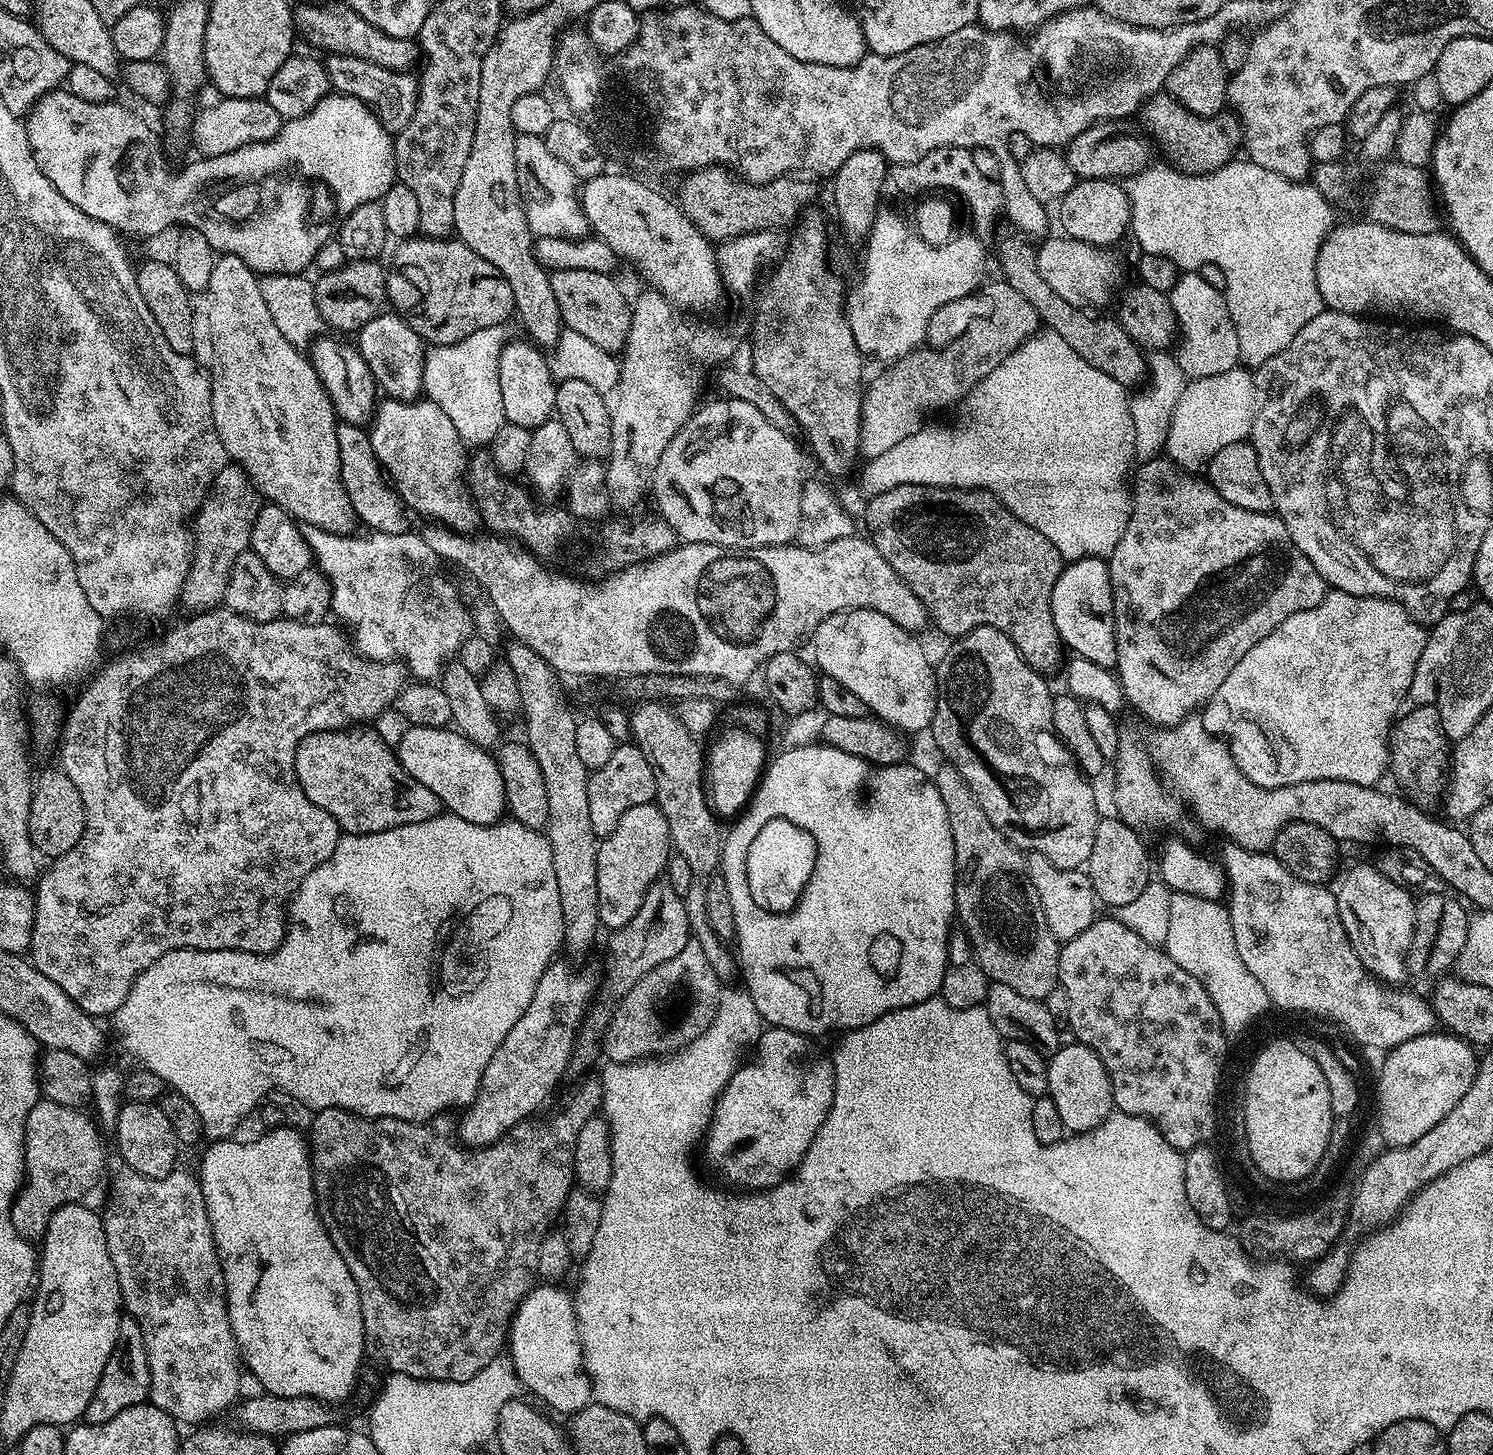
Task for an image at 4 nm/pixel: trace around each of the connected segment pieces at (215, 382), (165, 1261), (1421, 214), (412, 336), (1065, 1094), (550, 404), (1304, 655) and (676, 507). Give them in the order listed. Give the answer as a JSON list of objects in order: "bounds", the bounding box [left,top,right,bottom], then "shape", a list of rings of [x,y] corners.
[{"bounds":[204,252,355,532],"shape":[[[229,252],[223,256],[219,255],[214,266],[211,268],[210,282],[207,283],[207,290],[204,293],[206,299],[206,322],[208,324],[208,336],[210,338],[210,350],[212,352],[212,368],[210,376],[212,379],[211,416],[215,432],[222,442],[225,455],[235,464],[243,469],[245,473],[254,481],[261,497],[267,499],[269,503],[279,505],[293,515],[293,519],[306,526],[314,528],[324,528],[327,532],[344,532],[347,524],[355,523],[355,512],[349,495],[346,494],[345,487],[341,484],[341,462],[338,461],[338,440],[336,425],[338,417],[332,400],[320,380],[320,376],[313,367],[311,359],[304,358],[294,344],[284,338],[278,326],[274,325],[274,320],[270,316],[270,310],[266,307],[266,302],[262,299],[261,286],[257,273],[249,267],[247,263],[235,252]]]},{"bounds":[102,1166,242,1426],"shape":[[[120,1166],[112,1176],[112,1189],[108,1192],[108,1209],[103,1209],[102,1219],[106,1246],[110,1250],[110,1262],[114,1262],[114,1270],[120,1287],[122,1308],[127,1315],[136,1319],[136,1326],[142,1330],[144,1349],[150,1362],[150,1390],[149,1403],[160,1408],[179,1423],[188,1422],[196,1426],[205,1423],[214,1414],[229,1408],[239,1397],[238,1380],[242,1371],[242,1361],[238,1355],[236,1339],[228,1321],[228,1296],[224,1293],[224,1271],[220,1269],[220,1255],[216,1252],[216,1243],[212,1237],[210,1218],[206,1210],[204,1195],[200,1189],[199,1179],[188,1172],[173,1170],[166,1178],[146,1178],[138,1174],[133,1168]]]},{"bounds":[1366,158,1442,234],"shape":[[[1397,158],[1389,159],[1381,168],[1384,169],[1373,178],[1370,185],[1370,191],[1376,196],[1374,204],[1366,204],[1366,210],[1374,210],[1374,219],[1371,223],[1381,224],[1406,234],[1426,234],[1437,231],[1441,227],[1442,220],[1438,215],[1438,204],[1434,199],[1434,184],[1429,173],[1423,167],[1407,165]]]},{"bounds":[355,314,425,400],"shape":[[[377,314],[355,333],[360,357],[370,366],[370,374],[377,382],[379,391],[393,400],[414,400],[424,387],[425,341],[399,314]]]},{"bounds":[1047,1042,1113,1134],"shape":[[[1079,1042],[1065,1043],[1048,1060],[1048,1090],[1047,1095],[1051,1096],[1058,1112],[1061,1114],[1065,1129],[1072,1134],[1083,1134],[1098,1127],[1113,1111],[1112,1087],[1110,1078],[1106,1074],[1106,1066],[1099,1060],[1098,1054]]]},{"bounds":[498,340,557,430],"shape":[[[516,340],[513,344],[512,341],[505,343],[498,362],[498,382],[502,390],[505,421],[531,430],[542,426],[542,422],[553,419],[557,381],[552,375],[549,357],[537,345],[524,340]]]},{"bounds":[1202,590,1428,788],"shape":[[[1329,590],[1324,595],[1324,600],[1318,602],[1310,610],[1302,610],[1298,614],[1290,614],[1286,622],[1282,622],[1258,646],[1252,647],[1242,662],[1226,674],[1226,682],[1218,686],[1218,690],[1203,705],[1202,719],[1204,728],[1214,737],[1223,738],[1230,742],[1232,758],[1242,774],[1263,788],[1281,788],[1294,786],[1298,782],[1314,782],[1315,780],[1337,780],[1357,784],[1363,788],[1379,785],[1380,775],[1386,772],[1390,764],[1390,733],[1398,713],[1401,711],[1400,703],[1408,696],[1412,688],[1412,679],[1420,668],[1420,659],[1424,647],[1428,644],[1428,632],[1425,625],[1419,624],[1408,611],[1398,602],[1383,600],[1377,596],[1355,596],[1349,592]]]},{"bounds":[650,398,806,550],"shape":[[[729,398],[712,400],[708,405],[697,407],[696,411],[678,430],[676,437],[662,450],[660,461],[654,466],[650,476],[650,492],[656,495],[655,511],[674,529],[681,541],[690,544],[721,544],[729,550],[745,548],[779,548],[795,541],[796,532],[800,528],[800,507],[802,506],[802,490],[806,473],[800,469],[800,452],[796,449],[796,440],[778,430],[773,423],[766,420],[765,415],[749,402]]]}]

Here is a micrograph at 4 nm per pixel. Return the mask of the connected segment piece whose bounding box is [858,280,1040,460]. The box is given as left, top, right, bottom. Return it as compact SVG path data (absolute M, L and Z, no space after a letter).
M1003 280L987 284L985 283L977 291L976 314L960 338L943 348L922 346L908 352L896 361L889 363L884 372L874 377L870 384L867 383L862 398L858 448L859 455L863 459L869 460L878 457L890 450L891 446L896 446L902 438L919 431L924 414L944 408L960 399L963 401L982 378L988 377L990 371L996 369L1013 350L1021 347L1029 336L1036 334L1040 326L1040 319L1030 302Z

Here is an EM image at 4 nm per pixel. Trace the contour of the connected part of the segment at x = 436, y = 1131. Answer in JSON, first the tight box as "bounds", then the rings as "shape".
{"bounds":[306,1079,604,1382],"shape":[[[599,1079],[584,1080],[560,1104],[560,1112],[545,1120],[529,1118],[515,1124],[501,1140],[487,1148],[461,1146],[457,1137],[444,1128],[431,1128],[428,1122],[372,1119],[359,1116],[341,1108],[321,1108],[312,1120],[312,1133],[307,1133],[306,1144],[312,1162],[312,1189],[316,1195],[316,1209],[328,1237],[334,1242],[338,1254],[346,1262],[360,1295],[360,1309],[364,1319],[364,1343],[369,1357],[373,1356],[389,1373],[409,1375],[412,1379],[466,1382],[474,1378],[483,1367],[497,1359],[496,1352],[502,1348],[502,1329],[511,1321],[519,1303],[533,1287],[532,1276],[540,1257],[540,1247],[549,1231],[548,1219],[559,1213],[567,1202],[568,1193],[574,1188],[574,1146],[578,1142],[578,1130],[604,1103],[604,1086]]]}

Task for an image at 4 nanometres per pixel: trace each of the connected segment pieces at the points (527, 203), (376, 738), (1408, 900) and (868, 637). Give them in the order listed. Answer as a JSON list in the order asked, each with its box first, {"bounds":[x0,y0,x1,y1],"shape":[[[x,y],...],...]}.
[{"bounds":[514,135,589,240],"shape":[[[517,135],[514,146],[514,162],[518,162],[518,186],[520,194],[524,197],[524,213],[530,230],[536,236],[557,236],[578,240],[581,236],[589,235],[588,219],[580,205],[578,181],[570,166],[565,166],[550,150],[546,150],[543,139],[539,136]]]},{"bounds":[296,726,442,836],"shape":[[[352,726],[334,732],[312,732],[296,748],[296,777],[310,802],[322,806],[338,822],[341,833],[361,836],[394,830],[403,824],[426,822],[441,815],[442,805],[436,795],[404,769],[395,751],[372,729]]]},{"bounds":[1336,864,1415,986],"shape":[[[1360,864],[1350,869],[1336,890],[1339,917],[1348,944],[1369,975],[1390,986],[1408,976],[1407,950],[1413,936],[1415,899],[1409,889],[1390,882],[1375,865]]]},{"bounds":[810,608,936,733],"shape":[[[849,608],[846,612],[836,612],[826,618],[810,637],[810,644],[816,647],[815,663],[820,663],[819,671],[846,686],[846,690],[858,694],[866,702],[869,713],[875,714],[885,724],[903,730],[905,733],[920,732],[932,723],[936,709],[936,673],[934,664],[928,661],[924,648],[913,633],[902,630],[886,614],[878,614],[869,608]]]}]

